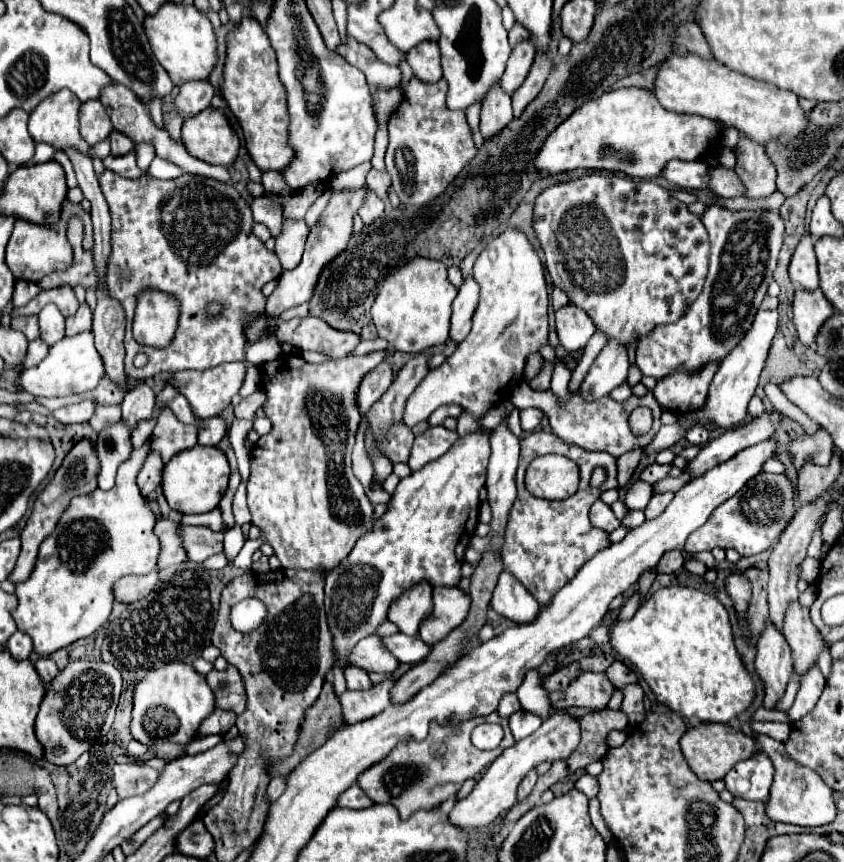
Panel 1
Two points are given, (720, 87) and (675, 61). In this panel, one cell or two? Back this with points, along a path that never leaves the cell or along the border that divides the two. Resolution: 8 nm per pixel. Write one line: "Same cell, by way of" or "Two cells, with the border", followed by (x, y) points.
Same cell, by way of (698, 78)

